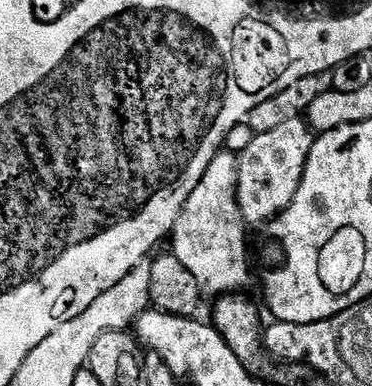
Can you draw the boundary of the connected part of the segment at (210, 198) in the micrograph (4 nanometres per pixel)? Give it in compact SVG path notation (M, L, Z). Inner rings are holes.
M220 152L213 156L205 176L193 188L189 200L179 213L173 231L175 246L173 253L197 280L204 295L222 296L244 289L247 282L247 233L237 200L237 172L239 159L230 152Z

